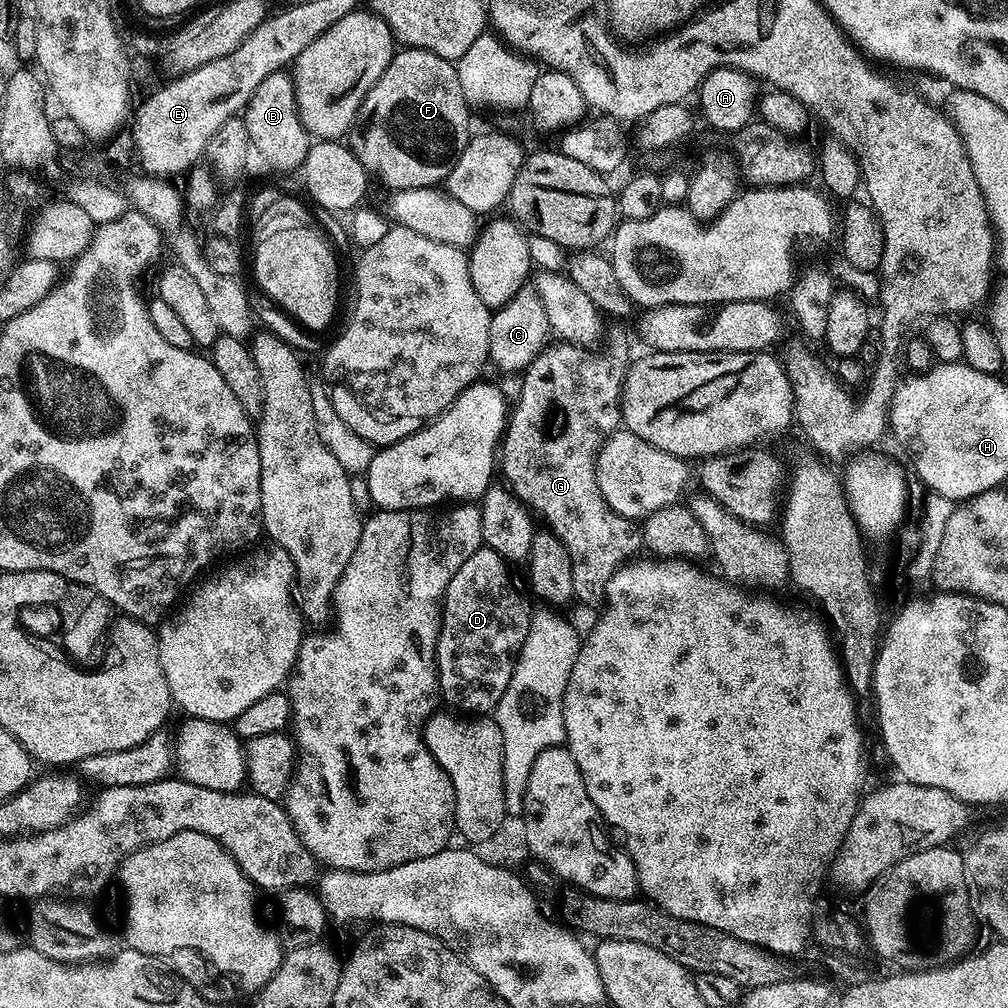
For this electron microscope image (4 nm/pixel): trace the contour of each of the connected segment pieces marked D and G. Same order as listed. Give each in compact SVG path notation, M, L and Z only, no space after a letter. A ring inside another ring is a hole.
M482 546L450 578L444 591L439 640L436 643L436 676L441 699L457 711L488 714L509 685L515 657L529 633L533 609L512 585L506 562L490 547Z
M620 336L616 340L616 352L612 352L609 356L595 356L595 351L585 350L579 346L575 350L568 350L566 342L566 350L558 350L558 342L553 343L552 356L544 351L540 353L538 358L534 358L532 364L570 364L568 370L564 368L552 378L550 386L542 386L534 398L530 398L530 374L525 371L522 376L522 383L518 388L517 404L510 412L510 419L504 429L502 437L502 451L498 456L498 468L504 471L507 487L513 496L520 501L521 504L527 506L537 517L541 516L546 523L549 524L551 535L557 536L566 546L566 550L570 554L570 562L572 563L572 573L574 574L574 590L576 591L575 599L581 600L584 604L603 605L606 600L608 583L613 574L623 568L633 559L632 556L636 551L642 548L642 532L633 521L627 520L626 517L618 518L618 513L612 509L605 499L600 498L600 488L592 486L596 481L596 458L598 455L598 442L590 442L584 450L584 440L582 440L582 432L584 428L597 428L604 430L607 424L619 425L622 420L622 393L624 390L624 377L628 375L630 359L628 360L628 340L624 336ZM546 396L552 396L554 400L560 400L560 404L564 404L566 412L570 414L568 418L567 430L562 430L562 438L552 440L546 446L541 445L540 440L536 440L536 420L534 414L542 414L544 410L544 400Z

